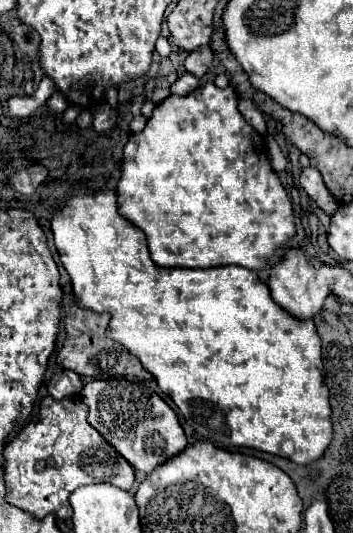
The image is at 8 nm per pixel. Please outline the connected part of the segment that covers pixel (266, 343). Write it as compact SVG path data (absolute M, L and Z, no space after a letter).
M76 182L70 190L70 196L62 202L58 210L52 212L50 228L54 232L54 242L60 252L60 260L72 280L74 288L74 302L82 306L82 310L94 310L94 312L108 312L112 316L108 326L110 340L126 346L130 354L134 354L142 366L156 378L162 392L166 392L188 424L198 434L204 434L204 438L210 438L222 446L250 446L264 450L268 454L290 458L296 464L310 464L318 460L326 448L332 442L332 422L330 422L330 402L328 402L328 388L322 380L322 354L320 354L320 338L316 332L316 326L312 320L296 320L288 312L280 310L280 306L274 304L270 298L268 286L258 278L256 272L242 268L242 266L222 266L222 268L160 268L152 262L146 236L142 230L138 230L134 224L130 224L124 216L116 210L116 192L104 190L104 192L90 192L84 182Z

